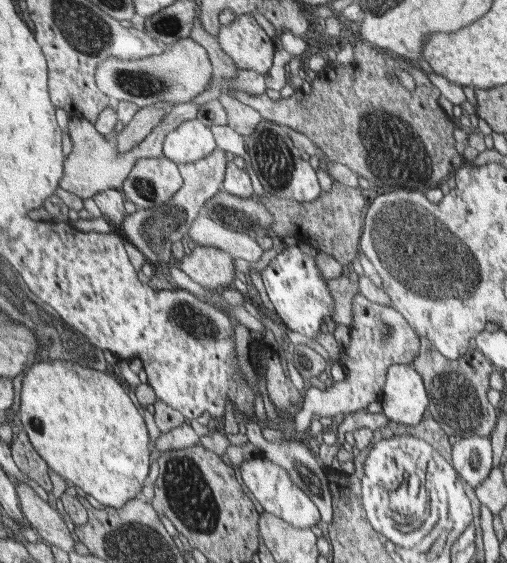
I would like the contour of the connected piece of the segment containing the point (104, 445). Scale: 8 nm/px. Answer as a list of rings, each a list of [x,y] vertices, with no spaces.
[[[43,359],[36,364],[28,365],[26,367],[24,379],[22,381],[22,392],[20,393],[20,407],[17,413],[18,428],[25,431],[30,444],[36,453],[44,460],[49,469],[57,472],[66,481],[72,485],[80,487],[86,495],[94,497],[99,503],[106,507],[123,508],[125,504],[132,500],[136,500],[138,492],[144,488],[144,482],[148,478],[150,472],[150,436],[144,424],[142,414],[138,412],[138,408],[134,408],[134,402],[130,400],[130,396],[124,392],[124,388],[118,384],[116,377],[108,376],[108,373],[93,368],[86,368],[68,360],[49,360]]]

